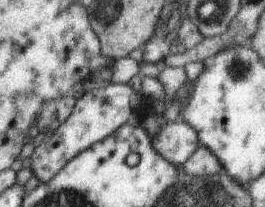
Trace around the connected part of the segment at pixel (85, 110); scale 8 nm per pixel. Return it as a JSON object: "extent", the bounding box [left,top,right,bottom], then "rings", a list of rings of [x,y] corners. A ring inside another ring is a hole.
{"extent":[31,82,151,183],"rings":[[[110,82],[104,88],[96,88],[87,91],[83,96],[77,96],[72,113],[60,124],[54,132],[50,132],[40,145],[34,148],[31,155],[31,175],[38,178],[41,183],[49,183],[51,179],[74,156],[89,148],[92,144],[102,141],[113,134],[122,124],[132,121],[140,108],[140,105],[148,105],[151,99],[147,99],[140,92],[136,94],[131,86]],[[131,108],[135,108],[132,110]]]}

